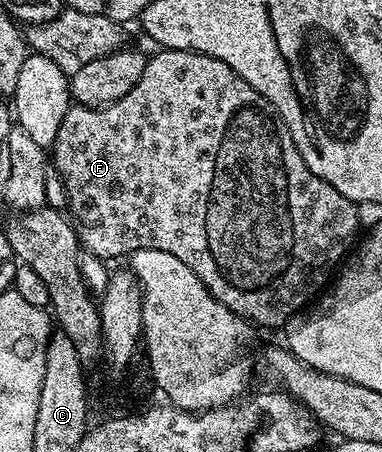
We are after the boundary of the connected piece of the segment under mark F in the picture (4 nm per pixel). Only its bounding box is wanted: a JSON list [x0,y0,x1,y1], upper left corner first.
[50,48,361,330]

